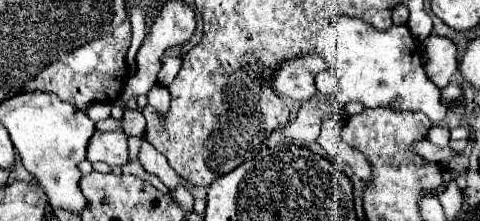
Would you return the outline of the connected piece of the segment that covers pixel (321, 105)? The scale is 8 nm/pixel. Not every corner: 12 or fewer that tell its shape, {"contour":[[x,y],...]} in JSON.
{"contour":[[334,17],[318,55],[338,93],[302,103],[288,133],[316,141],[350,101],[440,121],[440,89],[406,25]]}

